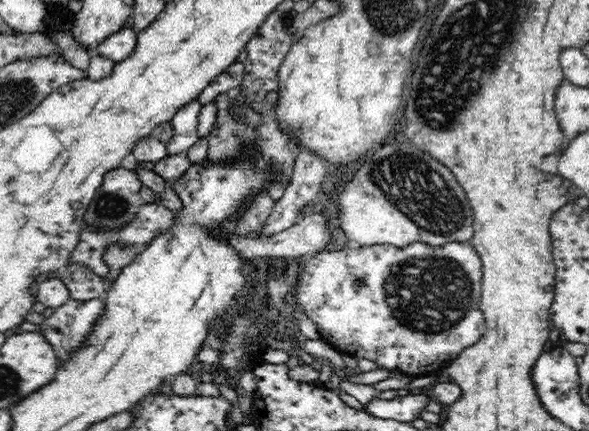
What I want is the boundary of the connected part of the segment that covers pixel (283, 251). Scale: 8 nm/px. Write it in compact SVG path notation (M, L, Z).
M319 212L310 213L309 216L302 217L296 225L267 238L256 240L236 235L231 243L244 257L256 258L267 255L276 259L304 259L324 250L328 241L330 241L328 221L326 215Z

